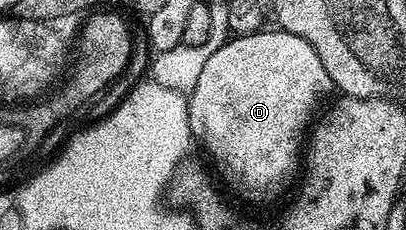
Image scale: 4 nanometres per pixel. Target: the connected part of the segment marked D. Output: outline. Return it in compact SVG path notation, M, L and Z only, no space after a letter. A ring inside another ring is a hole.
M269 31L234 35L229 38L233 40L226 44L218 43L199 73L199 82L195 82L187 96L192 139L205 147L226 186L249 204L269 204L279 199L285 187L292 182L293 175L295 180L303 160L303 145L311 121L318 111L317 103L331 88L327 70L323 70L323 62L319 62L319 54L315 54L311 45L290 32Z

